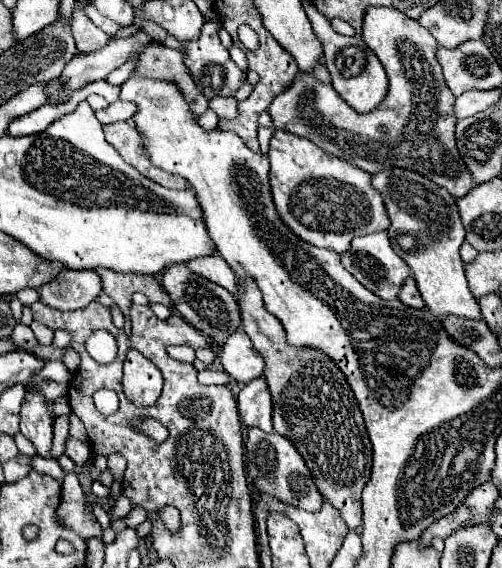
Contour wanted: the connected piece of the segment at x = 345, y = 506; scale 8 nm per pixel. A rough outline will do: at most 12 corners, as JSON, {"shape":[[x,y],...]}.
{"shape":[[255,283],[243,329],[265,359],[273,429],[361,527],[371,441],[321,351],[289,347]]}

